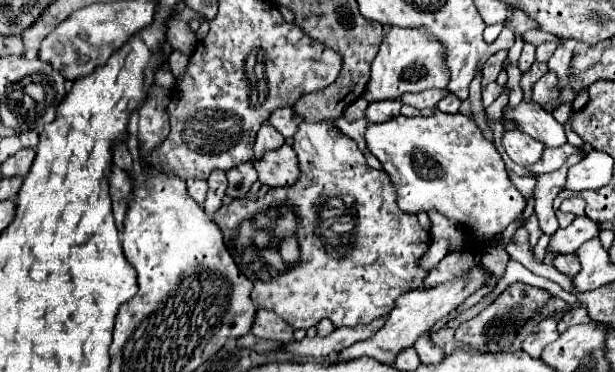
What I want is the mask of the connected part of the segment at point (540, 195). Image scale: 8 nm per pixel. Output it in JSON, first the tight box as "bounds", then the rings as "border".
{"bounds":[534,154,582,234],"border":[[[573,154],[560,170],[550,172],[550,174],[542,174],[542,176],[536,176],[538,186],[534,190],[534,212],[538,216],[540,230],[544,234],[554,234],[554,230],[558,228],[554,210],[552,210],[552,202],[554,202],[556,194],[564,188],[564,182],[566,182],[569,168],[578,163],[582,158],[581,154]]]}

